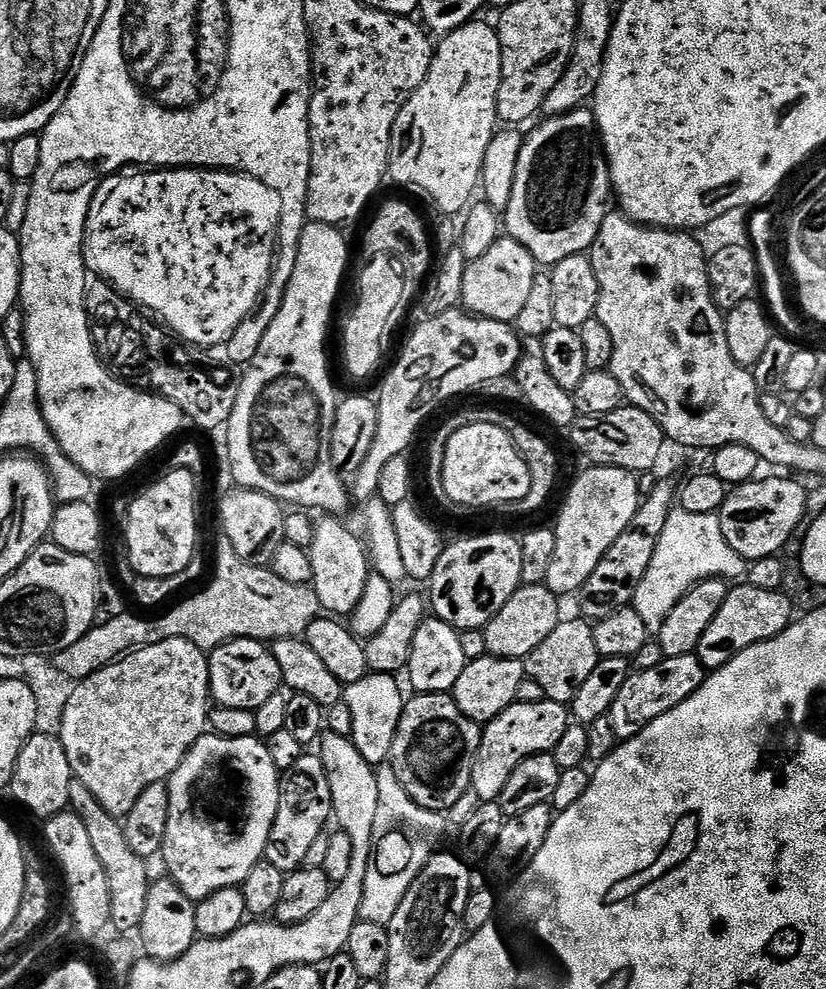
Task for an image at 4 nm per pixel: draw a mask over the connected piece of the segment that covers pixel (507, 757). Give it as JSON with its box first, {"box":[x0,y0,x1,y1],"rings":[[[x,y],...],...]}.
{"box":[471,699,569,802],"rings":[[[542,699],[533,704],[511,704],[505,712],[483,725],[480,749],[474,762],[471,795],[476,795],[475,799],[480,802],[499,801],[506,782],[510,782],[510,774],[518,770],[521,762],[531,756],[548,754],[555,750],[569,725],[569,709],[553,700]]]}

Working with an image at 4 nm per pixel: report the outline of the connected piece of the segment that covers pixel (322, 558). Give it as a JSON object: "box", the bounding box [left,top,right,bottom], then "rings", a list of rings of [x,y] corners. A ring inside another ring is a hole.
{"box":[309,514,372,616],"rings":[[[324,514],[319,518],[315,521],[314,542],[309,548],[312,587],[325,613],[348,616],[362,600],[372,570],[370,558],[363,539],[360,540],[344,523],[340,522],[339,517]]]}

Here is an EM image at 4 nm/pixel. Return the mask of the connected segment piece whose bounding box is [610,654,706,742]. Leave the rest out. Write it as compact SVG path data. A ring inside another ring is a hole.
M695 654L669 656L656 662L653 668L644 668L641 672L633 671L628 677L626 686L618 690L618 698L614 698L612 703L610 715L617 741L623 742L634 738L643 728L650 726L654 718L686 702L690 694L694 694L704 685L705 675L704 663Z

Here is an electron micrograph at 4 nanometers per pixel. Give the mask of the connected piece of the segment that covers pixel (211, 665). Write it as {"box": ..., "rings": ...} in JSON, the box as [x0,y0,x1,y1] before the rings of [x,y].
{"box":[208,640,281,712],"rings":[[[231,640],[220,648],[211,649],[208,656],[208,686],[210,696],[219,707],[255,712],[266,698],[281,691],[278,662],[271,647],[258,640]]]}

